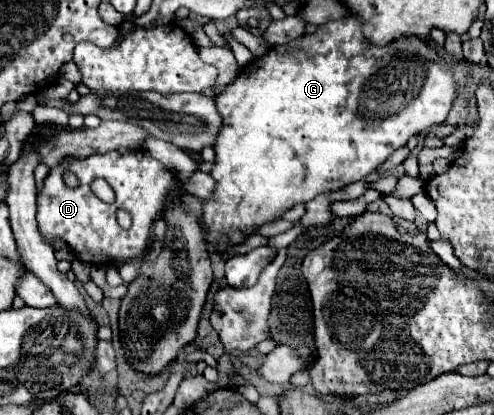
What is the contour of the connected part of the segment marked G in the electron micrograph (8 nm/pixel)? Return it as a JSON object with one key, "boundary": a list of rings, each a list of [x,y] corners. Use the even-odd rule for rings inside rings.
{"boundary":[[[348,16],[348,18],[342,18],[342,20],[332,20],[324,26],[318,26],[318,30],[314,34],[302,34],[300,38],[296,38],[290,46],[290,50],[282,50],[278,52],[276,48],[270,48],[262,58],[256,58],[252,60],[242,72],[240,76],[226,86],[226,90],[216,98],[216,106],[218,106],[218,112],[222,114],[224,118],[224,126],[220,130],[220,136],[216,138],[216,144],[214,144],[214,152],[216,152],[216,162],[214,162],[214,168],[212,168],[212,178],[216,180],[216,190],[212,194],[210,200],[206,200],[206,206],[204,206],[204,218],[202,222],[206,224],[206,228],[210,230],[210,240],[208,240],[208,250],[214,248],[214,240],[224,234],[232,240],[232,244],[240,244],[244,238],[240,236],[242,232],[250,232],[266,222],[272,222],[276,218],[280,218],[280,214],[288,208],[292,208],[294,204],[304,204],[308,200],[312,200],[314,196],[318,194],[330,194],[330,192],[338,192],[342,190],[344,186],[352,184],[352,182],[358,182],[362,178],[366,178],[372,170],[376,170],[378,166],[382,166],[386,162],[386,158],[396,152],[398,148],[402,148],[412,136],[420,134],[420,132],[428,132],[432,126],[438,126],[446,120],[448,112],[452,110],[452,104],[456,100],[456,78],[448,66],[448,62],[438,54],[438,50],[418,38],[418,36],[400,36],[400,40],[394,40],[394,42],[388,42],[386,46],[378,46],[378,44],[372,44],[364,38],[362,34],[362,26],[364,22],[360,20],[360,16]],[[348,70],[356,70],[356,76],[346,74],[344,72]]]}

